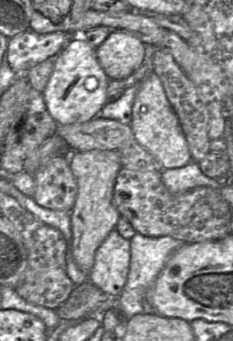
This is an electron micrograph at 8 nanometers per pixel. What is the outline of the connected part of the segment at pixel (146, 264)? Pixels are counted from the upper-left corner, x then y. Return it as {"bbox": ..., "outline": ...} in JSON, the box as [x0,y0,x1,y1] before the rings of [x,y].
{"bbox":[115,233,187,320],"outline":[[[136,233],[130,239],[131,257],[129,273],[122,293],[116,298],[115,307],[125,320],[129,320],[136,314],[144,313],[142,300],[147,299],[147,293],[150,287],[164,268],[170,256],[184,244],[187,243],[170,236],[147,237],[139,233]]]}

